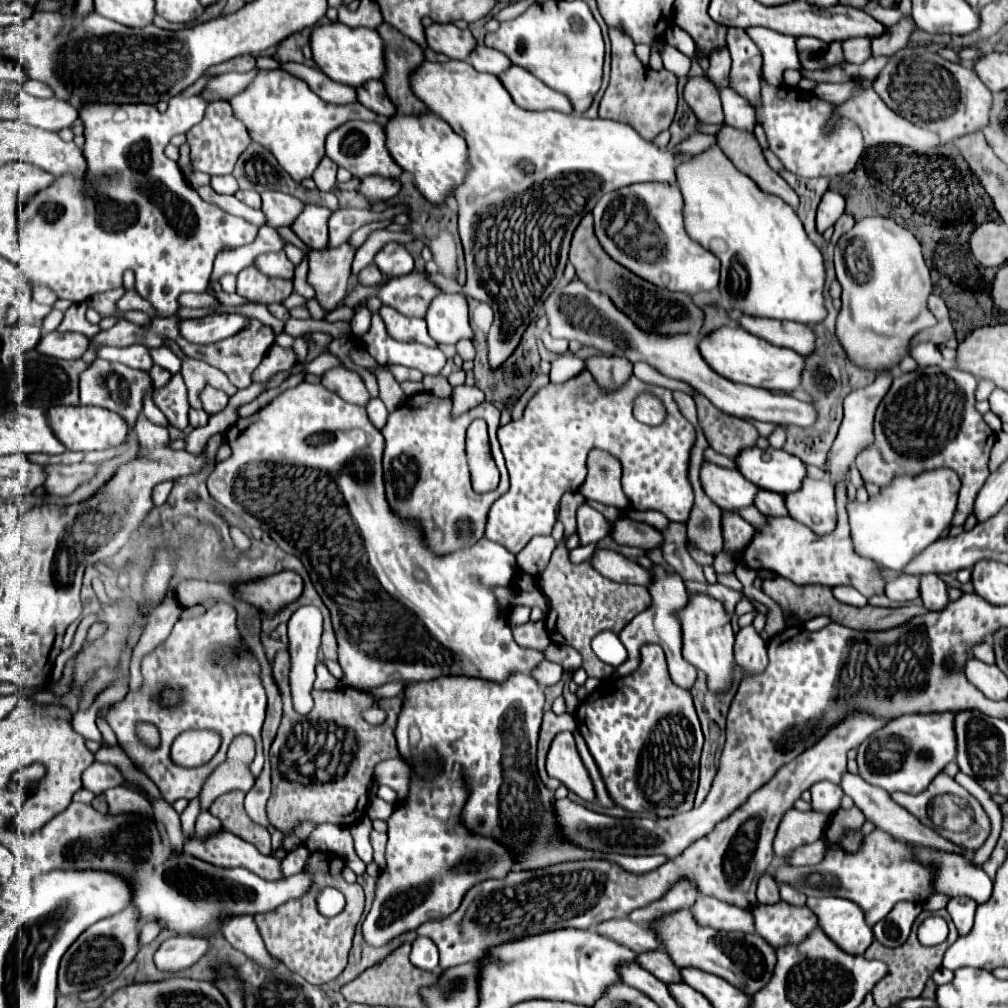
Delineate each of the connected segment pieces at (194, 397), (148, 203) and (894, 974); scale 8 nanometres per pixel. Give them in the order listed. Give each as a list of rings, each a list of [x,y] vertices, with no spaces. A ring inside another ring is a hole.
[[[187,357],[183,361],[181,375],[185,379],[185,385],[187,385],[187,391],[189,391],[189,403],[191,403],[193,409],[201,409],[199,393],[207,385],[211,385],[215,389],[223,389],[229,397],[237,393],[237,387],[227,379],[227,375],[223,371],[217,371],[211,365],[205,365],[205,361],[197,361],[197,359]]]
[[[193,95],[193,97],[173,97],[169,101],[169,107],[165,113],[159,113],[155,105],[145,105],[145,103],[137,103],[137,105],[115,105],[115,103],[85,103],[81,107],[81,121],[85,125],[85,145],[83,145],[83,157],[87,161],[87,171],[85,171],[85,177],[81,181],[81,187],[77,187],[77,179],[73,175],[61,175],[53,181],[53,185],[49,185],[47,189],[39,191],[31,201],[27,201],[25,205],[19,207],[19,215],[17,215],[17,221],[19,221],[19,249],[21,249],[21,271],[23,275],[33,281],[33,283],[39,283],[39,285],[47,285],[51,287],[59,299],[69,299],[73,303],[83,303],[87,301],[91,295],[95,293],[105,293],[105,291],[111,291],[111,289],[117,289],[121,287],[123,283],[123,273],[125,269],[133,269],[135,271],[135,289],[137,293],[147,299],[157,311],[161,317],[171,317],[177,313],[179,309],[179,303],[177,303],[177,297],[185,291],[195,291],[195,293],[203,293],[207,291],[207,283],[209,283],[209,277],[211,277],[211,271],[213,271],[213,259],[217,257],[217,253],[225,247],[225,245],[247,245],[247,243],[253,243],[255,235],[257,235],[257,227],[247,223],[245,219],[241,217],[235,217],[235,215],[229,215],[225,213],[223,209],[219,209],[217,205],[213,203],[207,203],[203,201],[195,189],[189,187],[189,183],[185,181],[181,169],[177,167],[177,163],[169,161],[163,153],[165,145],[171,141],[173,135],[177,133],[187,133],[193,125],[197,125],[203,115],[205,115],[205,107],[207,103],[199,97],[199,95]]]
[[[943,908],[939,909],[939,911],[921,911],[921,915],[917,917],[915,925],[912,926],[907,943],[901,945],[901,947],[897,947],[897,949],[887,949],[887,947],[883,947],[879,941],[873,941],[871,947],[863,953],[863,957],[865,957],[865,959],[879,959],[879,961],[883,961],[883,963],[887,965],[887,969],[889,969],[887,975],[885,975],[881,981],[877,981],[875,987],[871,989],[871,995],[873,995],[873,999],[875,999],[875,1005],[877,1005],[877,1007],[893,1007],[893,1005],[899,1003],[901,999],[919,997],[921,991],[923,991],[923,987],[925,987],[925,983],[927,983],[927,979],[929,979],[937,969],[941,969],[943,955],[945,955],[947,947],[951,947],[951,945],[955,943],[957,937],[959,937],[959,935],[957,935],[957,929],[955,929],[955,925],[953,925],[947,909]],[[929,915],[939,915],[939,917],[943,917],[943,919],[949,923],[949,937],[947,937],[945,943],[941,943],[941,945],[937,945],[937,947],[923,947],[917,938],[919,923],[921,923],[923,919],[927,919]]]

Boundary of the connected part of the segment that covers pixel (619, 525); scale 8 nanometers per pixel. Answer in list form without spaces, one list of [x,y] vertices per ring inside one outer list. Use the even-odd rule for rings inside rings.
[[[629,517],[615,519],[611,523],[611,533],[609,533],[617,543],[621,545],[635,545],[641,549],[651,549],[661,545],[661,533],[647,525],[647,523],[637,523]]]

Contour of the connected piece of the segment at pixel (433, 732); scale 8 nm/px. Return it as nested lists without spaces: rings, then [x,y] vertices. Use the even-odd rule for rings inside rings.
[[[513,673],[501,683],[493,683],[487,679],[475,679],[475,677],[463,677],[463,675],[443,675],[433,681],[421,681],[421,683],[409,683],[403,689],[403,707],[399,713],[397,723],[397,745],[399,753],[409,757],[417,769],[417,773],[427,773],[423,763],[423,753],[427,747],[435,747],[443,759],[449,759],[457,765],[461,765],[463,775],[467,779],[467,785],[471,789],[471,797],[467,801],[467,807],[463,809],[463,823],[469,831],[477,835],[491,835],[493,839],[505,843],[515,855],[519,857],[521,869],[537,869],[537,867],[549,867],[563,861],[577,861],[577,859],[589,859],[589,857],[601,857],[615,861],[617,865],[625,867],[629,873],[649,873],[663,865],[667,861],[665,855],[651,855],[651,857],[627,857],[627,855],[597,855],[593,851],[585,851],[579,847],[573,847],[571,843],[557,839],[557,825],[553,815],[553,793],[545,789],[537,775],[535,767],[535,751],[537,751],[537,737],[541,727],[541,715],[543,715],[543,703],[545,695],[543,689],[537,685],[537,681],[531,675]],[[417,725],[421,731],[421,739],[415,747],[409,743],[409,727]]]

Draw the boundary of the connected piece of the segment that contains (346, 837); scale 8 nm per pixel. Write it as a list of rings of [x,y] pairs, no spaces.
[[[323,823],[319,825],[305,841],[305,847],[313,851],[329,851],[343,857],[345,865],[355,871],[355,875],[365,873],[365,863],[359,859],[354,850],[354,843],[348,827]]]

